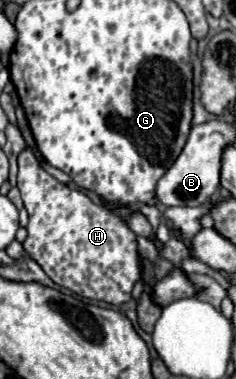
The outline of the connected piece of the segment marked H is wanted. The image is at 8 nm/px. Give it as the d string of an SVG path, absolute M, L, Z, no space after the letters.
M24 149L18 157L18 189L24 201L24 207L30 215L28 221L28 239L24 241L24 251L32 257L46 275L60 287L66 287L80 297L106 301L110 305L122 305L132 299L132 285L140 279L140 261L136 249L136 235L126 227L126 223L110 213L108 209L96 205L82 191L70 189L68 185L56 181L48 175L36 161L32 149Z

